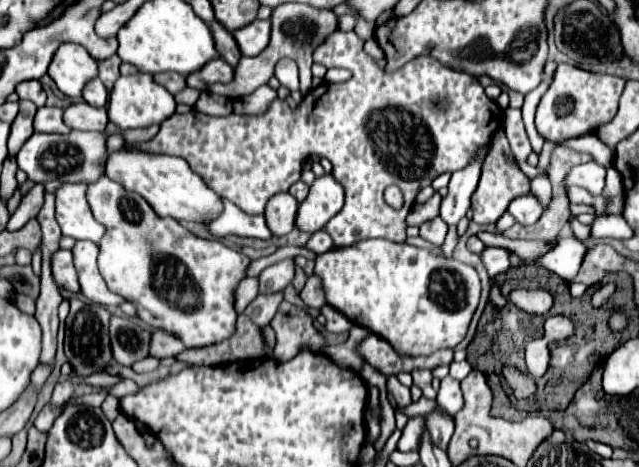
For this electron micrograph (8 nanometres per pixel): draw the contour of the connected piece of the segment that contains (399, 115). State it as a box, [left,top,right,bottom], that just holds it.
[126,32,502,246]

